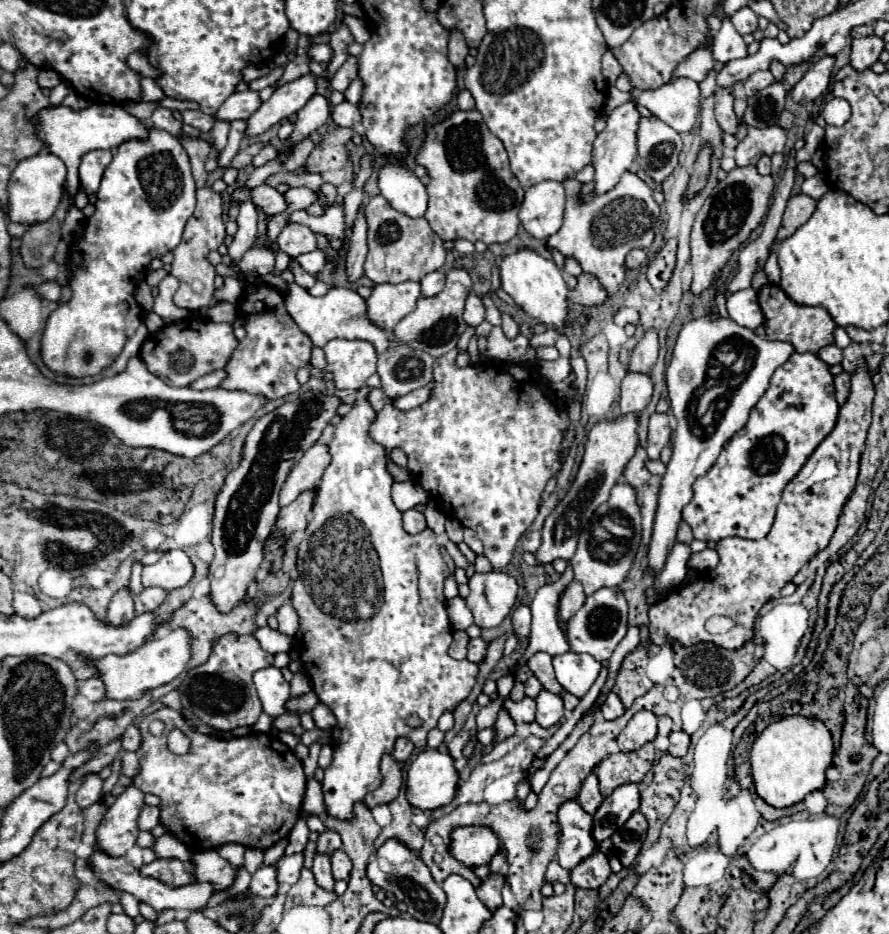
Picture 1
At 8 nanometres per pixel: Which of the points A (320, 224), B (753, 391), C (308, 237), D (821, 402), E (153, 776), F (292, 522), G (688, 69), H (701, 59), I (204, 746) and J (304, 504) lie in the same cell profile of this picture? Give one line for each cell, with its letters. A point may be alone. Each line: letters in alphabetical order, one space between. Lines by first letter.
A
B
C
D
E I
F J
G H

